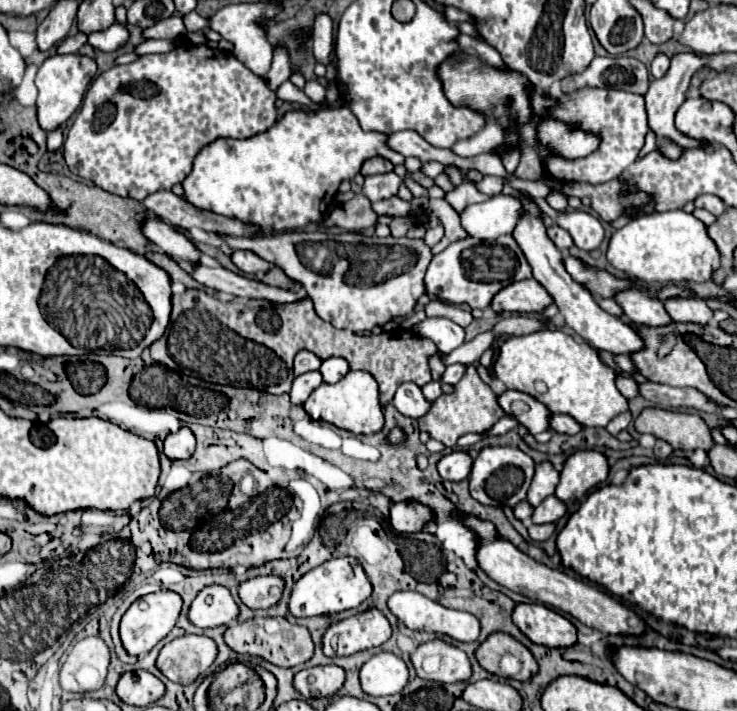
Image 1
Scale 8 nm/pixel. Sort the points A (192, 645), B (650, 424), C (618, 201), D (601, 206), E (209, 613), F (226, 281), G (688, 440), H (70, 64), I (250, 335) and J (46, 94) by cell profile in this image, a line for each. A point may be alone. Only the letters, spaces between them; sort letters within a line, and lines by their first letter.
A
B G
C D
E
F
H J
I

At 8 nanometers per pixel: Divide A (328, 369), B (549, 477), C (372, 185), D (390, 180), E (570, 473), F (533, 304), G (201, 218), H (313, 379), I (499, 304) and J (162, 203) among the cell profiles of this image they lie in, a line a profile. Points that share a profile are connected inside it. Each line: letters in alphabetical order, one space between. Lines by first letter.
A
B
C D
E
F I
G J
H

